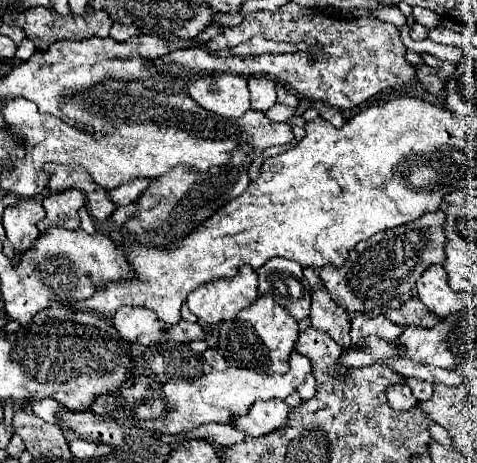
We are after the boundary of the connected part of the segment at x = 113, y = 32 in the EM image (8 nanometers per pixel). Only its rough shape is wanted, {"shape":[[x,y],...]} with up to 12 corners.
{"shape":[[114,24],[110,36],[116,42],[136,36],[136,28]]}

